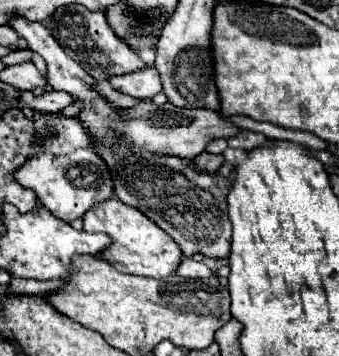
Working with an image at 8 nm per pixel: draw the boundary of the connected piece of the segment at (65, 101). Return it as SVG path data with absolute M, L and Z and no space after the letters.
M49 90L43 96L35 98L31 96L31 92L21 92L21 102L29 108L33 108L35 112L59 112L65 106L73 104L75 98L67 92L57 92L57 90Z

